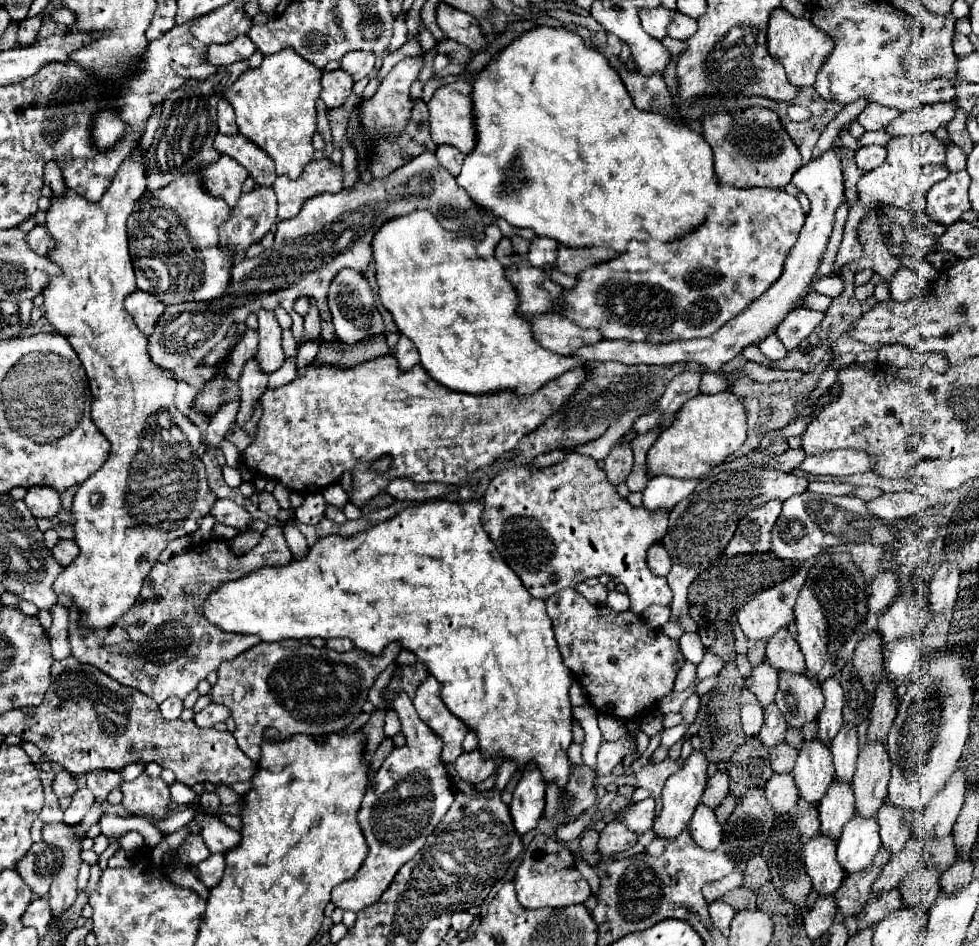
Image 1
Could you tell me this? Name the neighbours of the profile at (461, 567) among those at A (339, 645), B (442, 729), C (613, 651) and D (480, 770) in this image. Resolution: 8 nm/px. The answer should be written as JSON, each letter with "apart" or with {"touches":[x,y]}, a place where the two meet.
{"A":{"touches":[343,637]},"B":{"touches":[445,703]},"C":{"touches":[556,641]},"D":{"touches":[483,755]}}

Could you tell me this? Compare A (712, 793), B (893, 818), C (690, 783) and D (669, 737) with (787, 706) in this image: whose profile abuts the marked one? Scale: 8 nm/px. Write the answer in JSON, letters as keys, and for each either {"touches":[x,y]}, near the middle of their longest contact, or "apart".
{"A":"apart","B":"apart","C":"apart","D":"apart"}

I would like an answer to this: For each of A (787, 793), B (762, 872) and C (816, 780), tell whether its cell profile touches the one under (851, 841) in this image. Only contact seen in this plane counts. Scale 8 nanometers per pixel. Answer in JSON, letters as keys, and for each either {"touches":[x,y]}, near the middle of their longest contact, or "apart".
{"A":"apart","B":"apart","C":"apart"}

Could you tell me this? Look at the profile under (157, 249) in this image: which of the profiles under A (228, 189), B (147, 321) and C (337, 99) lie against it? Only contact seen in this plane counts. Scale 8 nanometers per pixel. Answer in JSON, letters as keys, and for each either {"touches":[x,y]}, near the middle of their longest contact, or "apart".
{"A":{"touches":[212,192]},"B":{"touches":[152,294]},"C":"apart"}

